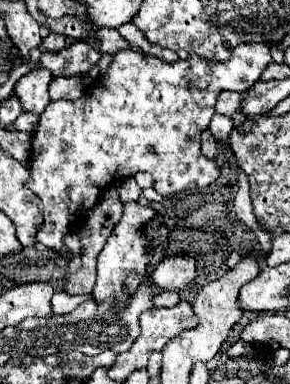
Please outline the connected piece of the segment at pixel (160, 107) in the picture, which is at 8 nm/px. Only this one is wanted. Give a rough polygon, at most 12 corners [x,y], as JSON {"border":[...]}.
{"border":[[268,44],[224,62],[112,56],[32,134],[46,248],[116,178],[170,196],[218,180],[202,156],[222,90],[246,92]]}

